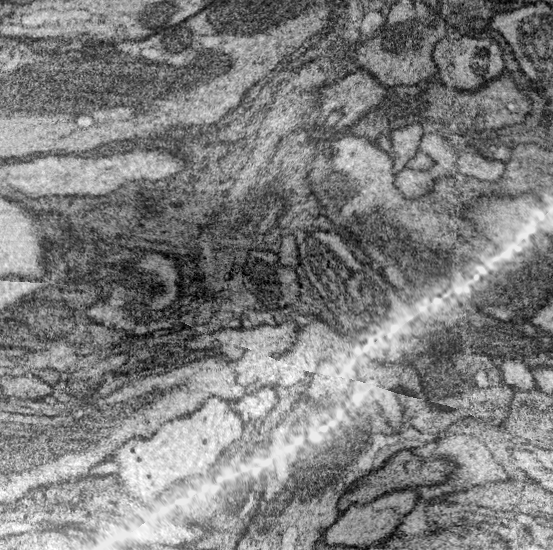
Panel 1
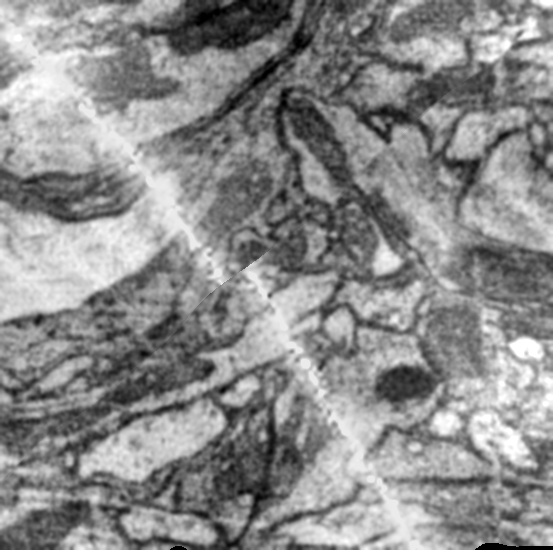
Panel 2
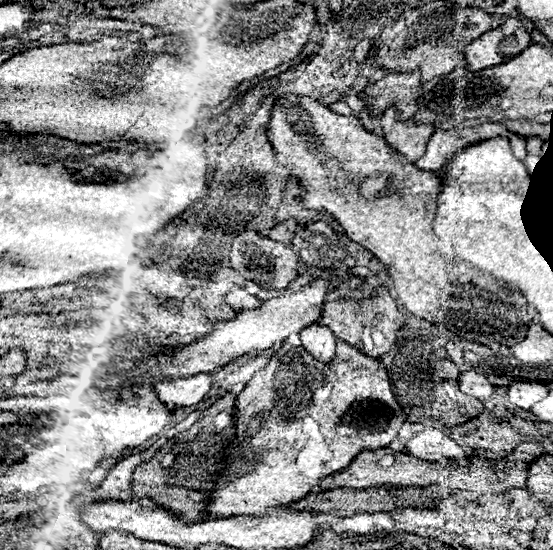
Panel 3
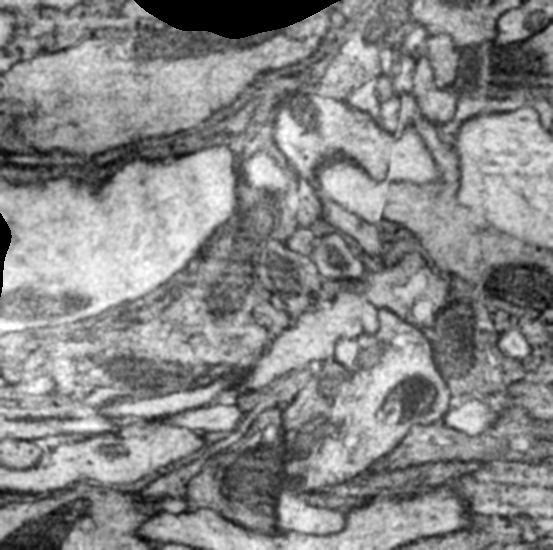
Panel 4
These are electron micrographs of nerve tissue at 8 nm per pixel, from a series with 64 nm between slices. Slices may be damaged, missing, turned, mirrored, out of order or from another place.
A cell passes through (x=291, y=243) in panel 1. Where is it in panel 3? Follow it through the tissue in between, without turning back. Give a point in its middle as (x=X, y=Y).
(x=284, y=233)

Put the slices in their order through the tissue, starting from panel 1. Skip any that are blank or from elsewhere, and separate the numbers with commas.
1, 2, 3, 4

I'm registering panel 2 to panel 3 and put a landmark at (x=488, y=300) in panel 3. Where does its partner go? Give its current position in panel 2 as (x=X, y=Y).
(x=522, y=271)

